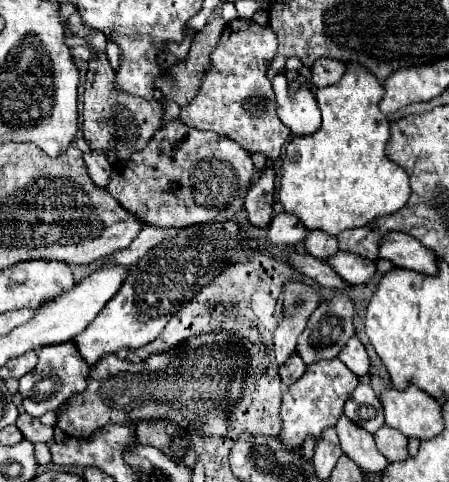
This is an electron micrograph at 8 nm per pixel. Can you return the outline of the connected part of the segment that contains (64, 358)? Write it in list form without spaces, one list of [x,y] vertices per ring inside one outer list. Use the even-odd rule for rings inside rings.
[[[64,342],[42,348],[38,352],[36,368],[20,378],[20,394],[24,398],[24,410],[36,418],[46,414],[48,410],[58,410],[70,396],[84,392],[84,388],[88,386],[88,374],[90,366],[80,356],[76,344]]]

